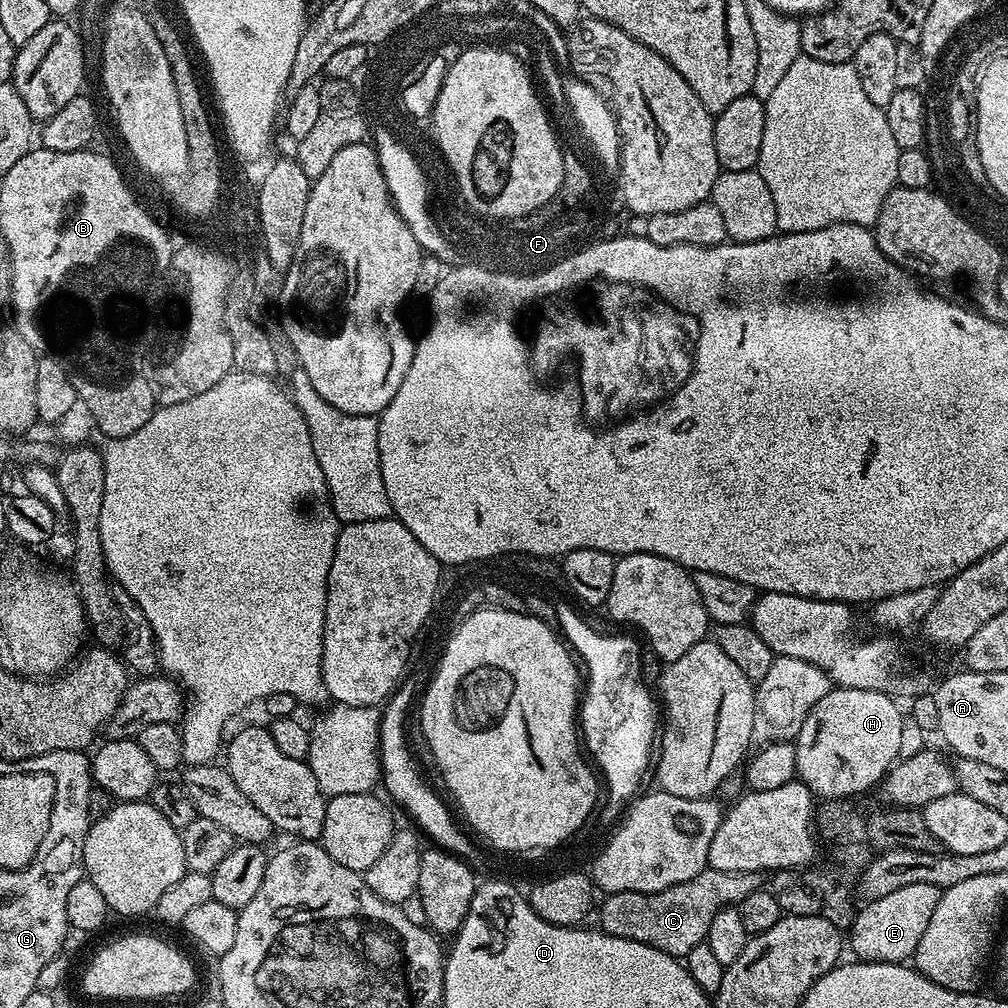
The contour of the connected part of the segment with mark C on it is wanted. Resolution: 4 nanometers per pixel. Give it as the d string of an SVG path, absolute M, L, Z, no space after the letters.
M707 867L703 872L698 873L694 878L690 878L690 882L682 882L670 886L666 890L658 890L657 892L609 892L603 897L604 901L599 901L598 912L600 908L600 924L599 931L606 933L608 936L617 936L618 938L630 938L634 942L642 942L646 946L654 946L658 950L662 950L666 954L683 958L690 954L690 950L694 950L694 946L705 943L710 930L710 922L714 922L714 914L718 914L723 908L729 906L738 906L742 902L742 898L746 898L746 894L754 894L759 888L765 887L765 877L759 872L727 872L726 870L714 870Z

